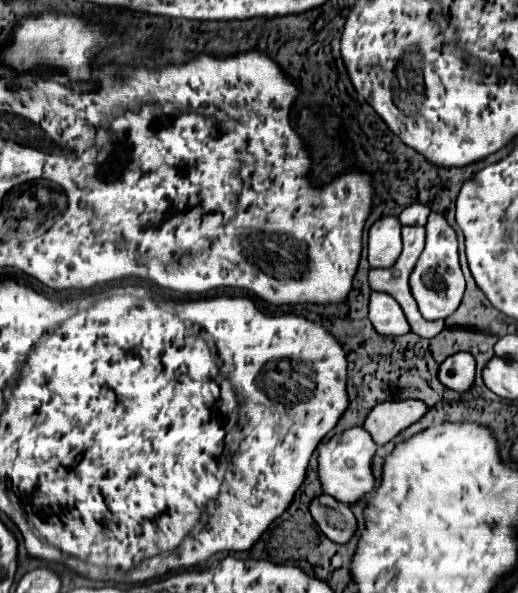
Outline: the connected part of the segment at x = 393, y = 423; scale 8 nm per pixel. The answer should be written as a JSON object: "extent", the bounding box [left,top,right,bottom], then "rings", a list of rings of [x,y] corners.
{"extent":[364,400,428,446],"rings":[[[400,400],[400,402],[388,402],[378,404],[364,422],[364,428],[370,432],[370,436],[376,440],[376,444],[384,446],[392,438],[396,438],[402,430],[424,418],[428,412],[428,406],[420,400]]]}

